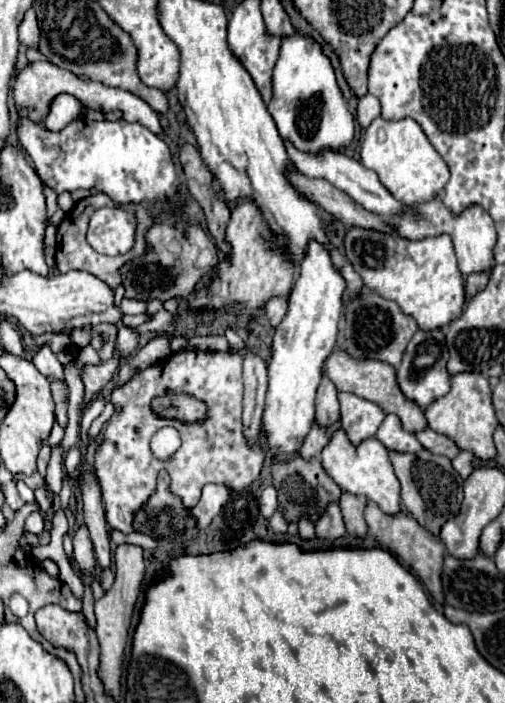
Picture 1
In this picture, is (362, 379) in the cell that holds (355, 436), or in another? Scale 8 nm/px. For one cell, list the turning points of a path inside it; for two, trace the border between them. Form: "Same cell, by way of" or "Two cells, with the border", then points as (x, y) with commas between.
Two cells, with the border (338, 391), (356, 394), (361, 398), (365, 398), (365, 400), (376, 402), (379, 406), (381, 406), (381, 408), (383, 408), (383, 410), (386, 413)

